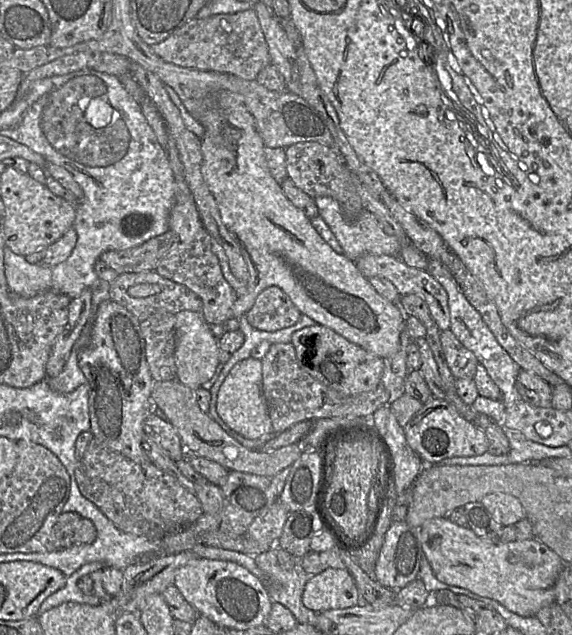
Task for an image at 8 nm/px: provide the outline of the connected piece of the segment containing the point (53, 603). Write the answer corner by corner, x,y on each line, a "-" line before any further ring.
90,562
81,566
78,570
67,576
65,585
56,592
49,595
42,602
35,617
38,617
48,610
66,602
76,602
93,606
99,605
101,603
100,597
92,594
81,593
82,591
78,586
78,582
82,577
97,570
101,570
104,567
105,564
102,562

